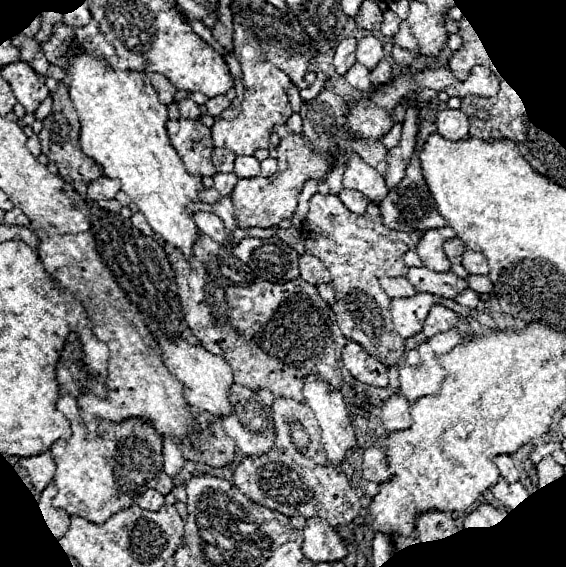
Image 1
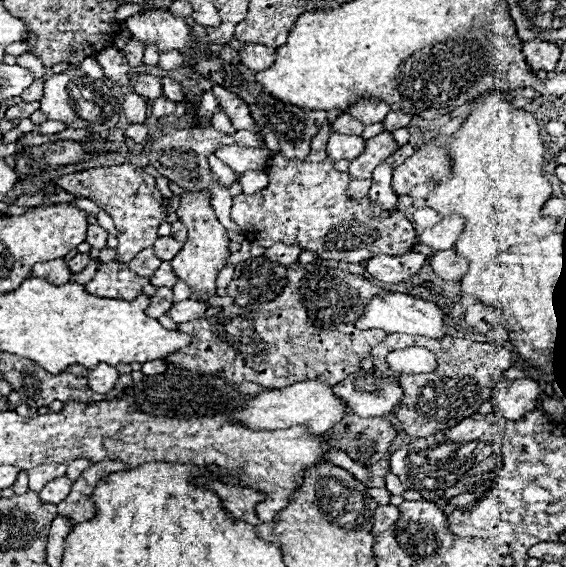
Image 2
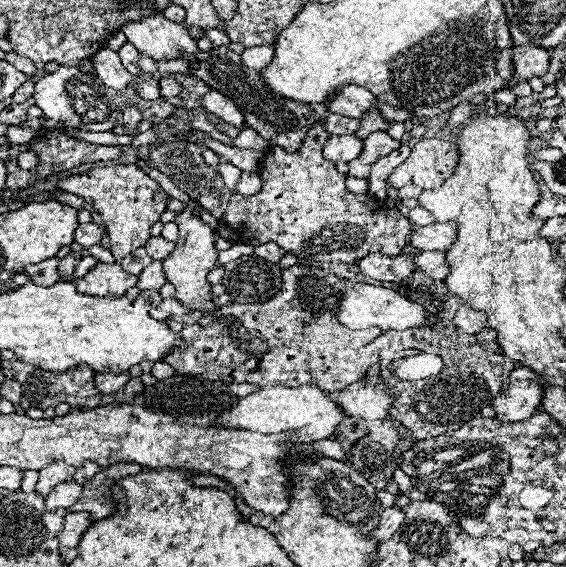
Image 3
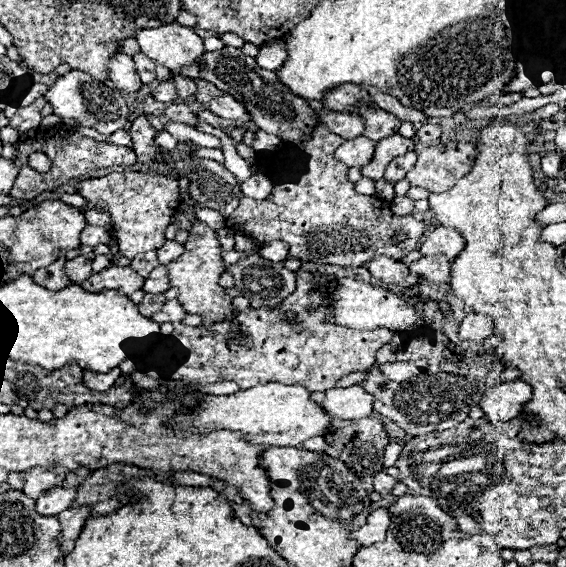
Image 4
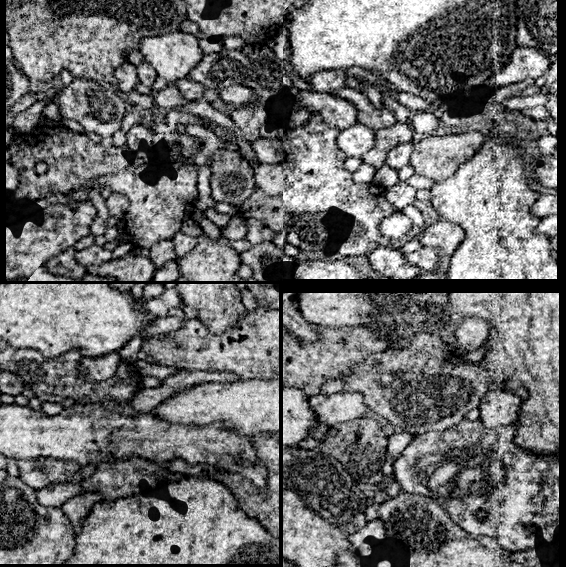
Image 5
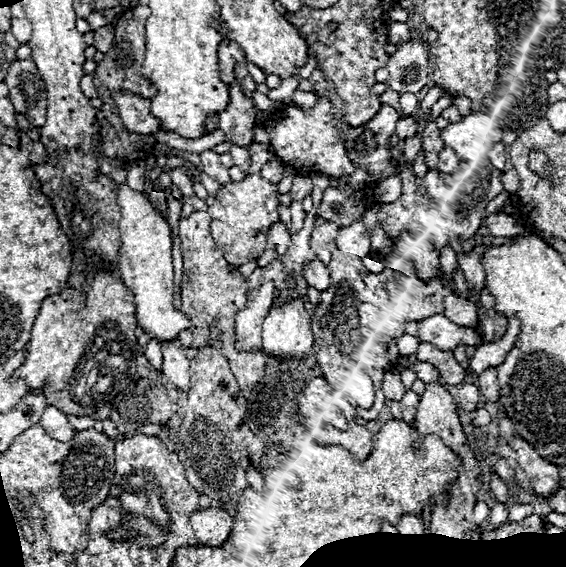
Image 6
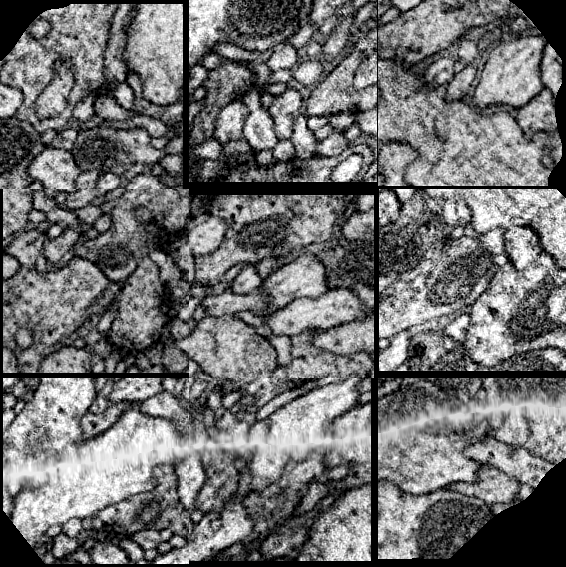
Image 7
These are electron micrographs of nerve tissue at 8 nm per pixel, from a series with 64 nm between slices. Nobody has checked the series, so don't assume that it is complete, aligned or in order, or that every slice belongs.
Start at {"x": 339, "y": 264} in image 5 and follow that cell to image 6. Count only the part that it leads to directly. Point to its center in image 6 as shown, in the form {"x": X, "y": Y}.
{"x": 286, "y": 333}

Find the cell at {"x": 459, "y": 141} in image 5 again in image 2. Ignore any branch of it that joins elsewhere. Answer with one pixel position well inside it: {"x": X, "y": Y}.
{"x": 432, "y": 162}

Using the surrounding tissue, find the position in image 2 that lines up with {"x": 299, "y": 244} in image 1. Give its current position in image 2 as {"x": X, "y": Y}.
{"x": 260, "y": 248}

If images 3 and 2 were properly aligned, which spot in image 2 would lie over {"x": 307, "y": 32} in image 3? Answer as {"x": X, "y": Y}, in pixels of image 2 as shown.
{"x": 315, "y": 33}

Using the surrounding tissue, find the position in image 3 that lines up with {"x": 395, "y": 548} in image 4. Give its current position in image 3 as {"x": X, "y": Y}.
{"x": 403, "y": 549}

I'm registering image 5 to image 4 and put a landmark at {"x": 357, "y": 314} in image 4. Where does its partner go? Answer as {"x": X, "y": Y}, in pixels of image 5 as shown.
{"x": 357, "y": 315}

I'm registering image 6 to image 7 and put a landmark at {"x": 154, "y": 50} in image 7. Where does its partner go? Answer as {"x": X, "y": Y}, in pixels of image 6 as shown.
{"x": 540, "y": 275}

